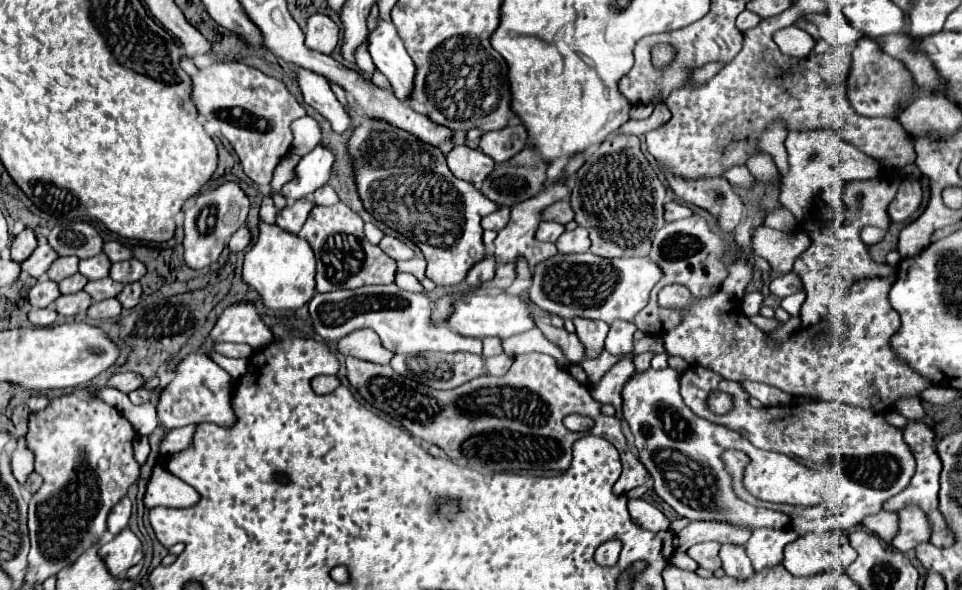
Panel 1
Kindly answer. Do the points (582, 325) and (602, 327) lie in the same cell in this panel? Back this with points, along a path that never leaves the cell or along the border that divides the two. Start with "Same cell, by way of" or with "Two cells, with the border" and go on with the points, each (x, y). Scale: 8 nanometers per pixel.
Same cell, by way of (589, 336), (603, 330)

